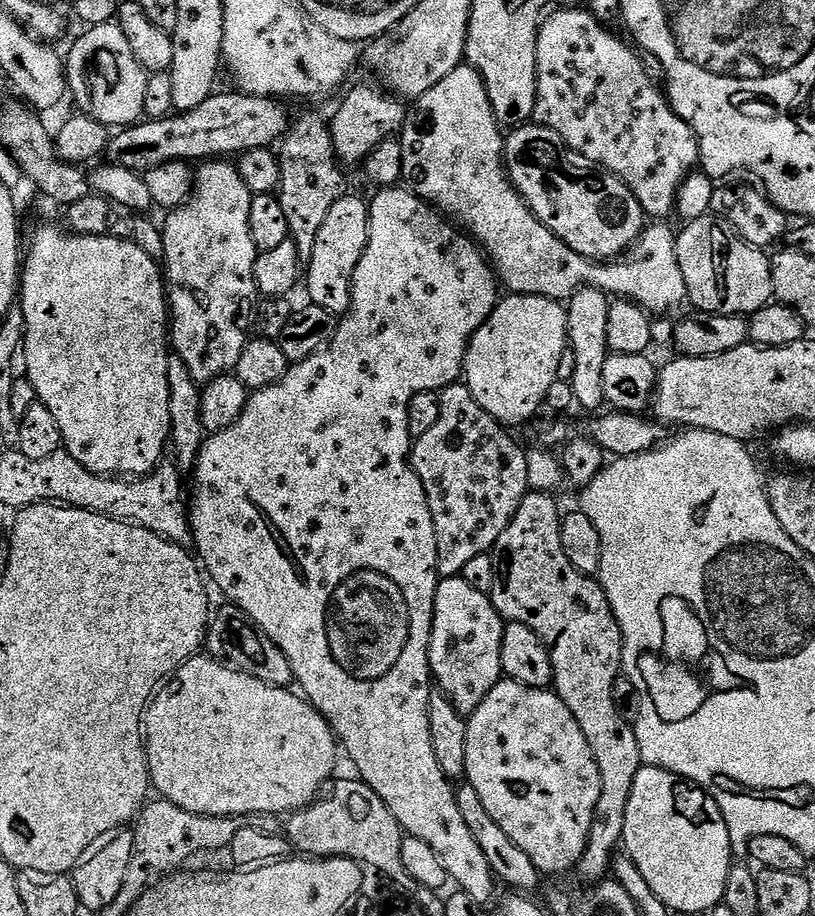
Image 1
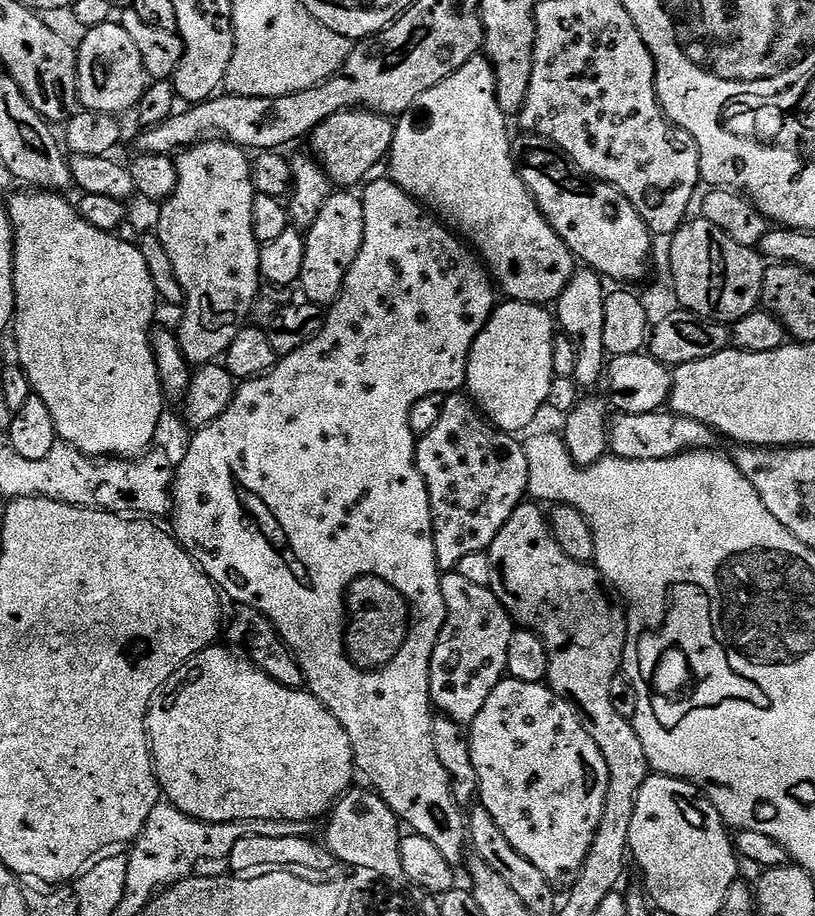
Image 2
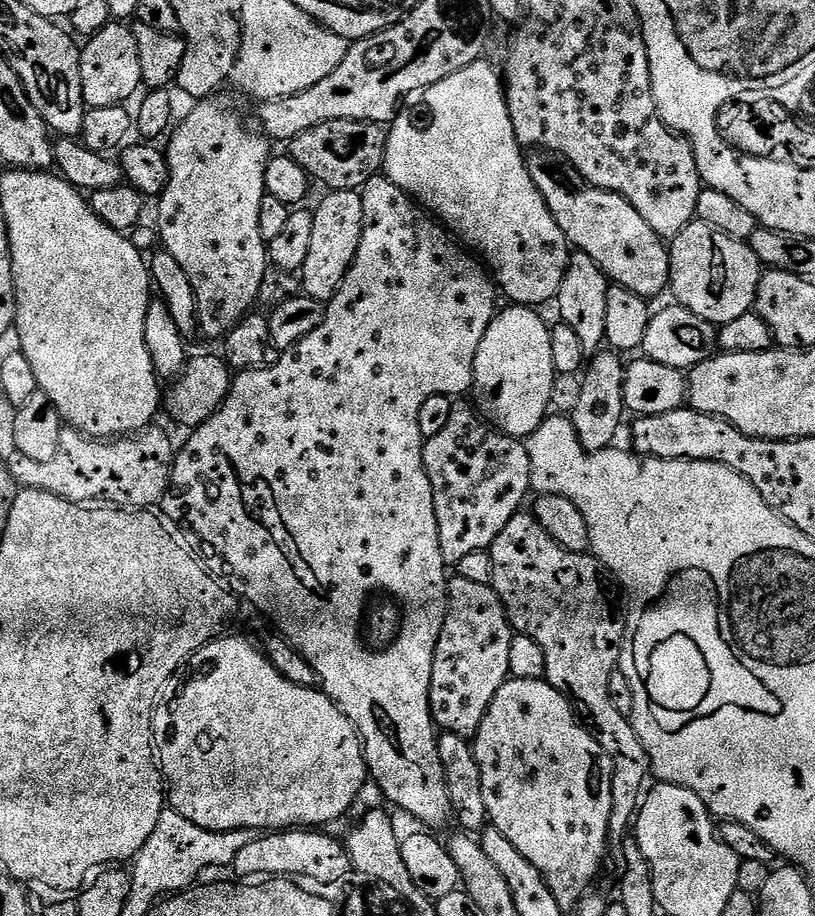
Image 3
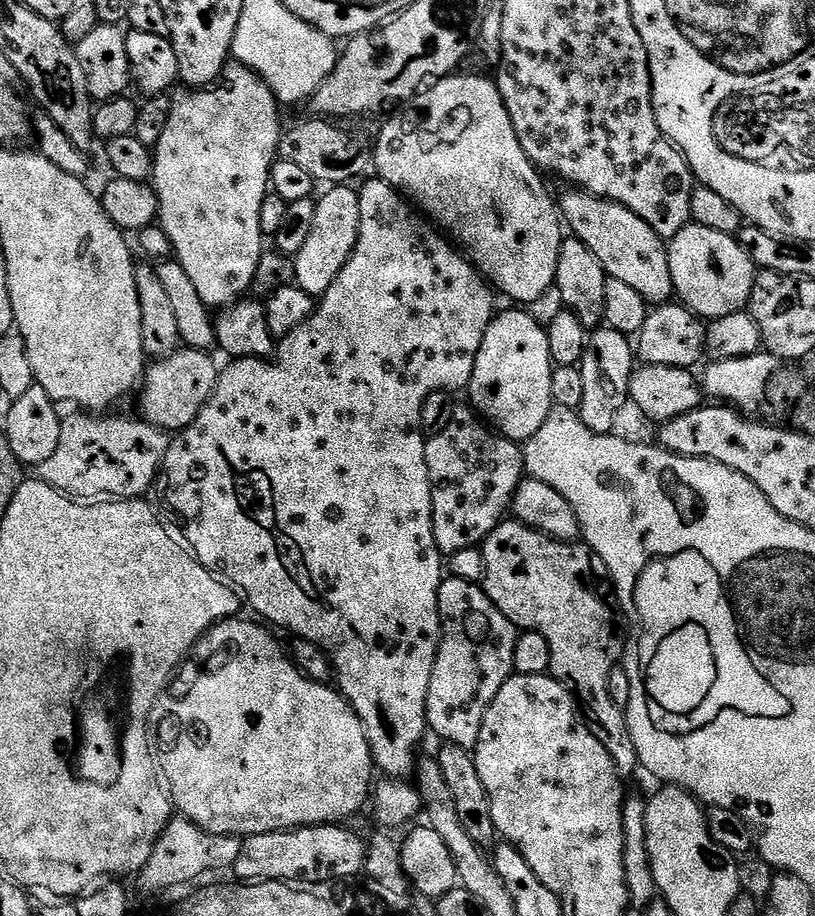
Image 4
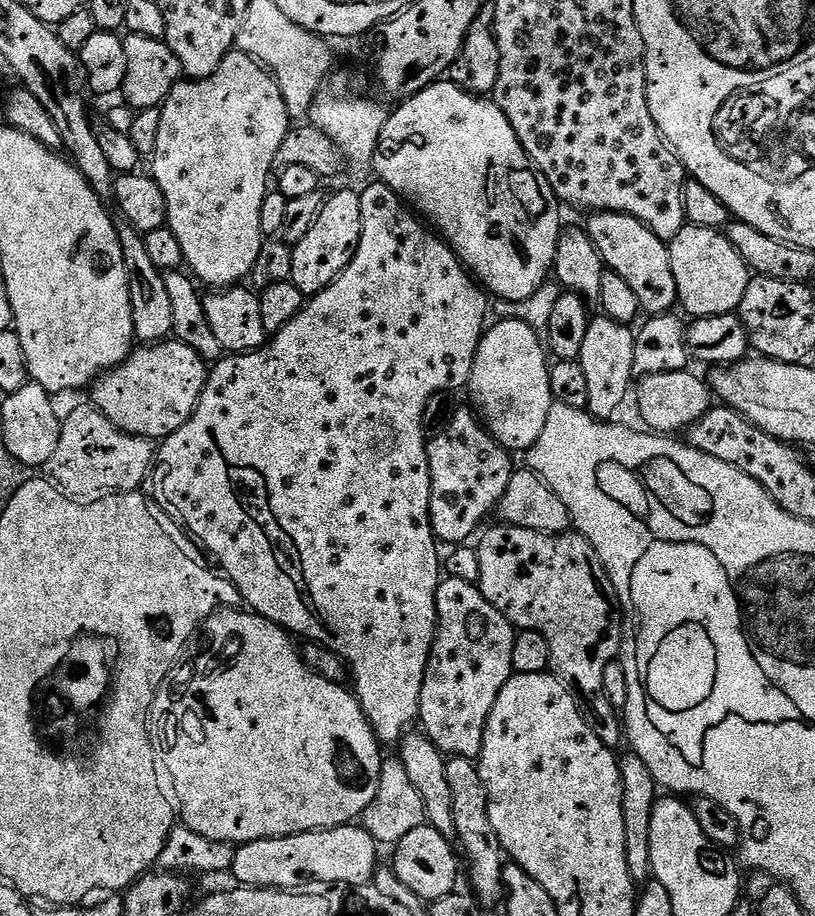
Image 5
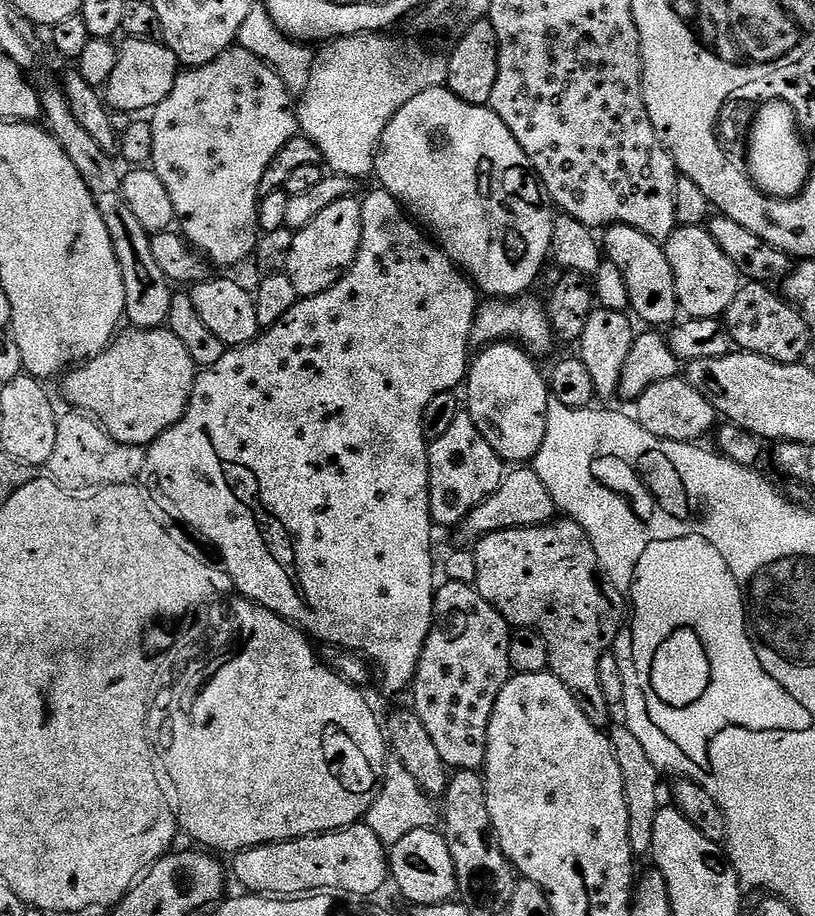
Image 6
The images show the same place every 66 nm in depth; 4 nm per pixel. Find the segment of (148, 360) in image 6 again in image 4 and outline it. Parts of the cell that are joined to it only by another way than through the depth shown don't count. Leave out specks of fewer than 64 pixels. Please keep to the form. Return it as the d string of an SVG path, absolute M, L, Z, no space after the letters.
M181 347L170 355L149 363L144 370L142 387L139 389L140 412L145 421L162 428L169 434L182 431L206 406L216 385L218 367L207 352Z

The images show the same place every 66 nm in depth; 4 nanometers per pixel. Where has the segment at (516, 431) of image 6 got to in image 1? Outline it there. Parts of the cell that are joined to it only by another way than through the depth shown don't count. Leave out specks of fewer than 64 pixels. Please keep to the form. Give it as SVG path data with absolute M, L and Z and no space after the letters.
M508 294L497 303L496 309L486 318L486 322L473 335L464 355L463 379L470 394L493 418L505 426L524 424L539 408L545 407L544 399L554 386L558 374L558 362L568 347L568 310L561 301L545 296L517 296Z

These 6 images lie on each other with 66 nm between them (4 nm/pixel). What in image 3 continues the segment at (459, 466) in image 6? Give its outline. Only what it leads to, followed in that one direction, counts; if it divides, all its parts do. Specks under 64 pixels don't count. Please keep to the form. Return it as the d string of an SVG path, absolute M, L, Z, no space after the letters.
M464 402L453 403L446 427L424 441L424 469L434 494L438 542L448 566L462 562L466 554L489 551L506 522L525 507L532 486L527 443L497 432L475 407L460 403Z

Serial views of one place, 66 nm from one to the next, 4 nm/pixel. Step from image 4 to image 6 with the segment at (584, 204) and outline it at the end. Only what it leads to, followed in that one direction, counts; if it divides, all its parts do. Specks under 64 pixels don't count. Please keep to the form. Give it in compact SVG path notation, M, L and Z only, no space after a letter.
M613 224L603 233L602 252L607 263L622 270L622 278L626 278L630 294L628 307L637 321L645 320L648 326L672 326L677 323L680 303L676 297L674 270L670 270L661 241L642 234L642 230L634 230L634 226Z

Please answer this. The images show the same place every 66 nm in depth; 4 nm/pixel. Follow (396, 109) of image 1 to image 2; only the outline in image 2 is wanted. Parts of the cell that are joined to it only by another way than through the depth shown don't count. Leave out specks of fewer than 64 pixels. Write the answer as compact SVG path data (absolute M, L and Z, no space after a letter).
M349 110L326 118L310 137L311 155L319 160L332 182L340 188L354 188L361 185L378 165L391 153L395 123L389 117L367 110Z

